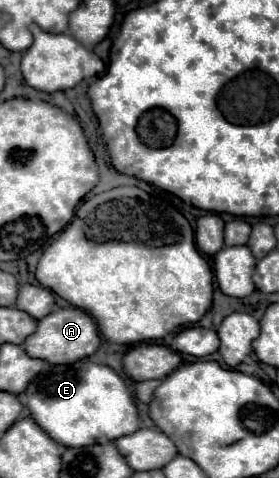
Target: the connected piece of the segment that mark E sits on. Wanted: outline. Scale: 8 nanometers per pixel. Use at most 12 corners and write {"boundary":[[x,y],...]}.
{"boundary":[[51,365],[27,387],[65,447],[131,435],[137,407],[107,365]]}

